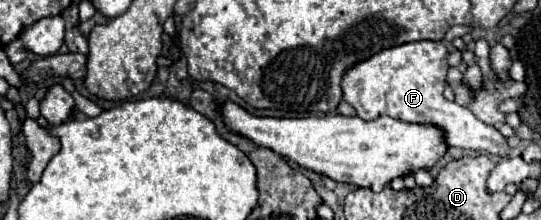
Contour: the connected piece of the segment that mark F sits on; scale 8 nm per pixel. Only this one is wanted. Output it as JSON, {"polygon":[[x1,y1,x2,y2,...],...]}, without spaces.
{"polygon":[[414,41,378,51,376,55,358,61,342,75,342,99,356,109,356,115,364,121,378,119,382,115,434,125,444,131,446,145,488,151,490,155,506,155,508,143,496,127,490,127,474,117,474,113,454,101,444,99,444,81,448,73,448,51,442,41]]}

